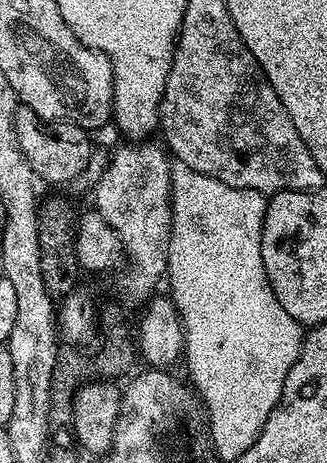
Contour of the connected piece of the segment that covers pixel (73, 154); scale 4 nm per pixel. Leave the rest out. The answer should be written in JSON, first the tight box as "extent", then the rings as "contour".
{"extent":[16,106,91,184],"contour":[[[19,106],[16,110],[16,135],[20,141],[20,150],[24,150],[24,158],[28,158],[28,166],[32,166],[39,181],[66,184],[89,169],[91,133],[78,124],[47,122],[39,118],[31,108]]]}

